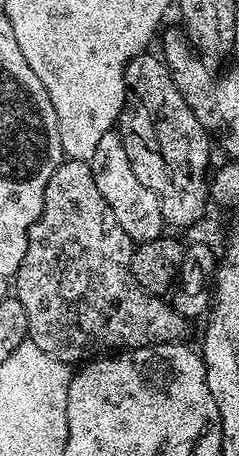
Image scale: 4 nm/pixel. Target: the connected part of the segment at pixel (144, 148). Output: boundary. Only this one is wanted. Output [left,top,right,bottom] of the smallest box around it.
[119,50,211,230]

